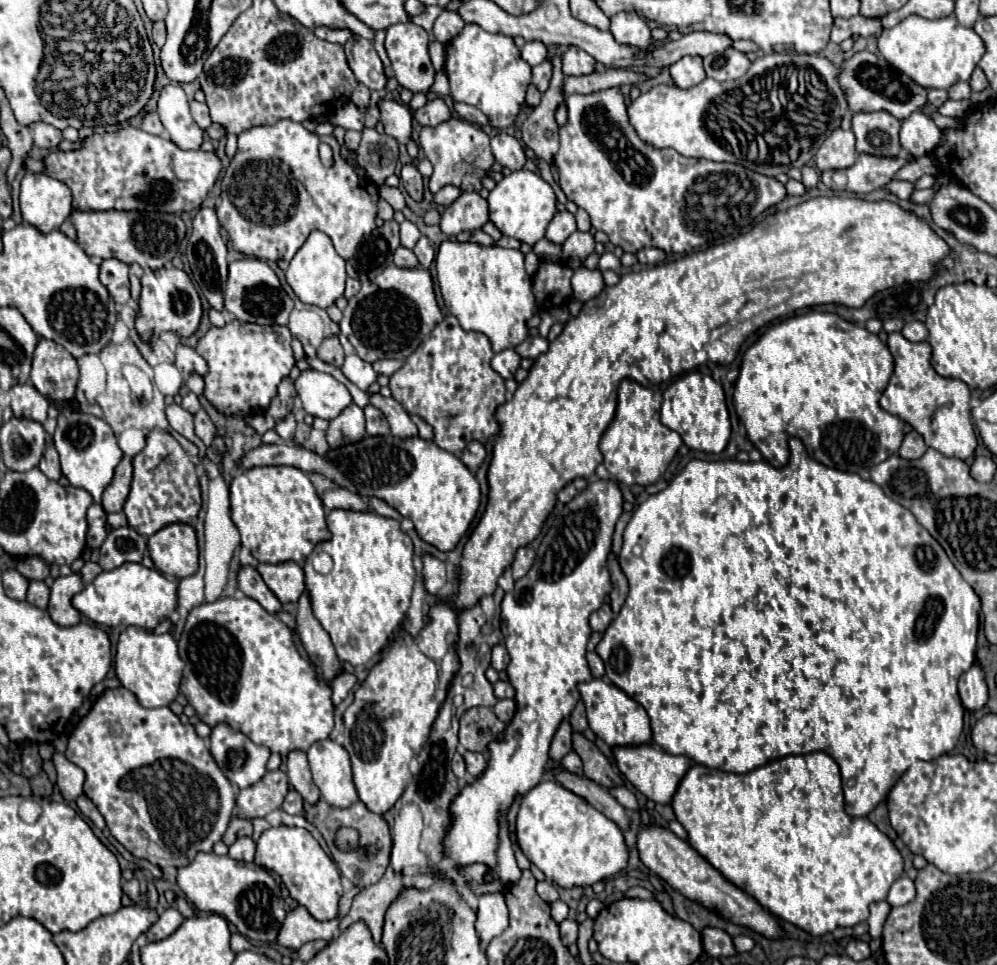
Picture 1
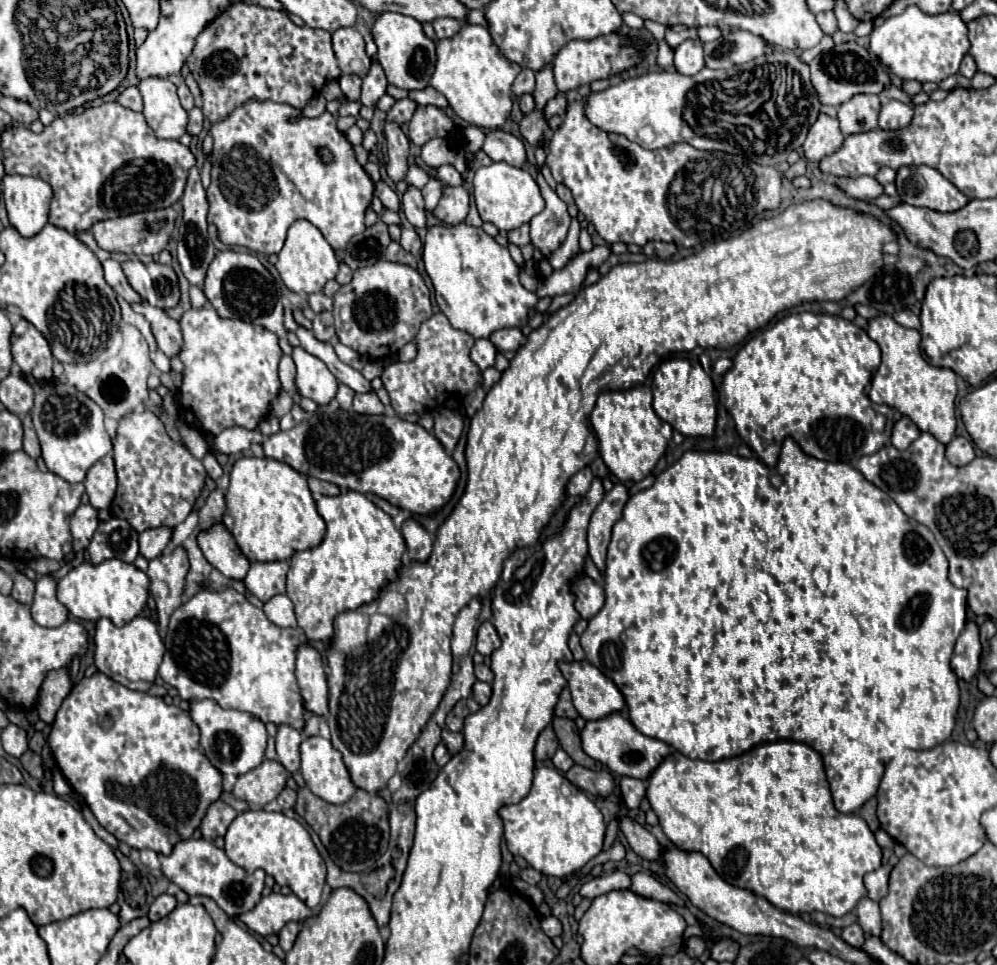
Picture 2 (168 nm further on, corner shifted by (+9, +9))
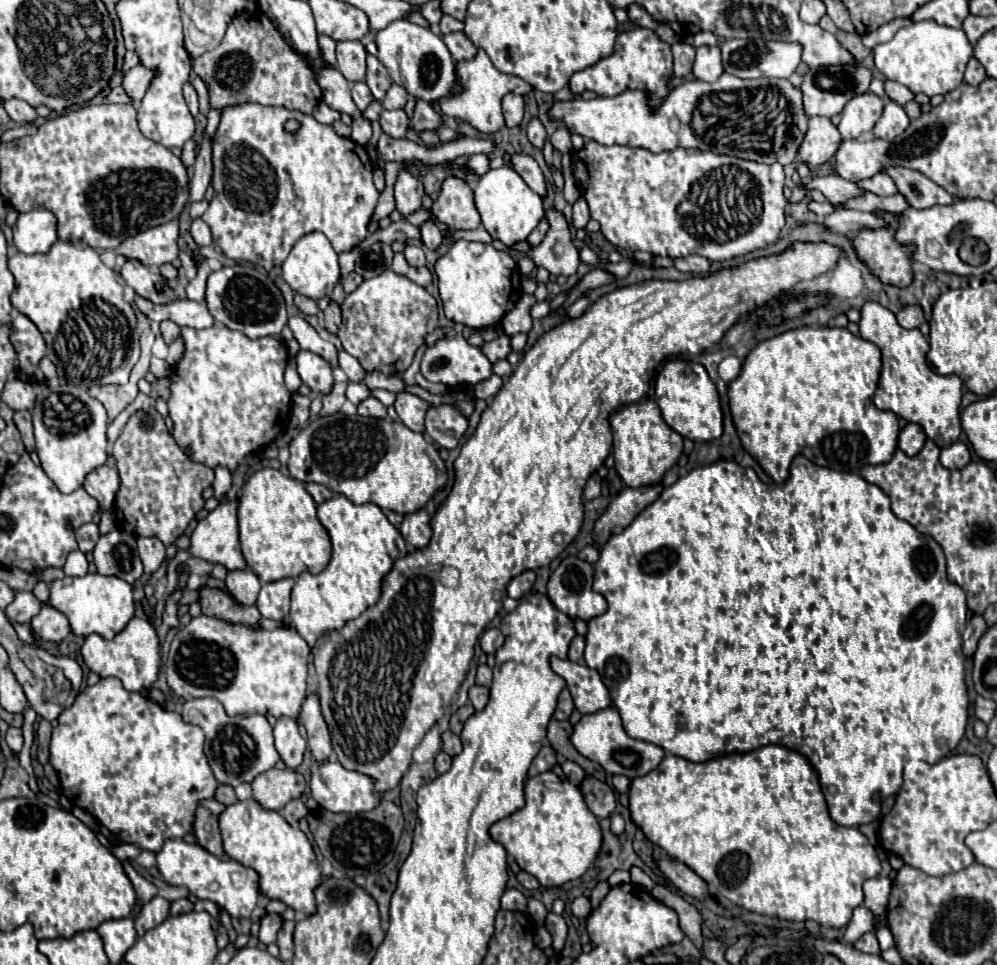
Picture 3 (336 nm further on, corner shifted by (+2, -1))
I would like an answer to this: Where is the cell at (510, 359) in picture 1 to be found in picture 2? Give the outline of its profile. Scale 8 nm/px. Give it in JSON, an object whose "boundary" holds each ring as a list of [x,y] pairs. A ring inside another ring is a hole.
{"boundary":[[[475,340],[475,346],[471,348],[471,360],[481,370],[495,366],[495,356],[497,356],[497,348],[493,346],[491,340]]]}

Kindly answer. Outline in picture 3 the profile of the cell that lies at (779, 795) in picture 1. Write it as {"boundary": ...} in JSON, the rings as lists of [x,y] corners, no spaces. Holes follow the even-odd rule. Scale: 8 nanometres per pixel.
{"boundary":[[[768,744],[768,746],[760,746],[756,750],[750,752],[732,752],[732,754],[724,754],[718,758],[710,758],[706,762],[690,762],[686,758],[674,756],[674,754],[666,754],[662,758],[662,762],[658,764],[656,770],[648,772],[646,776],[640,778],[632,778],[630,782],[630,790],[628,790],[628,798],[630,798],[630,818],[632,822],[642,830],[642,834],[656,846],[660,846],[668,856],[684,862],[690,870],[694,870],[700,878],[704,878],[710,886],[710,892],[718,898],[726,898],[734,904],[738,904],[744,910],[762,914],[762,916],[770,916],[770,918],[780,918],[780,920],[788,920],[788,922],[804,922],[804,920],[814,920],[820,926],[826,928],[842,928],[850,922],[852,918],[852,910],[856,906],[862,904],[864,896],[862,896],[862,882],[868,878],[874,878],[880,874],[880,858],[876,854],[876,848],[868,842],[868,838],[856,830],[856,828],[844,828],[840,824],[836,824],[826,808],[826,800],[822,796],[820,790],[820,782],[818,782],[818,774],[816,770],[810,766],[810,762],[798,754],[796,750],[790,750],[786,746],[780,744]]]}

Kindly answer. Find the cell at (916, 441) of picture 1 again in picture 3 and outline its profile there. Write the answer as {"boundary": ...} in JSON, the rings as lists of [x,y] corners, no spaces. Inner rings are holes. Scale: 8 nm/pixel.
{"boundary":[[[906,424],[898,438],[898,448],[908,456],[916,456],[926,442],[926,432],[918,424]]]}

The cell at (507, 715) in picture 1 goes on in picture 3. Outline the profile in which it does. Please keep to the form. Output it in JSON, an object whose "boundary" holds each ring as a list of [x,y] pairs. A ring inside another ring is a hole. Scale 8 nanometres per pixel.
{"boundary":[[[472,686],[470,690],[468,690],[468,698],[470,698],[470,702],[472,702],[472,706],[476,708],[476,710],[482,710],[484,706],[486,706],[486,702],[488,702],[488,696],[490,696],[490,690],[486,688],[486,686]]]}

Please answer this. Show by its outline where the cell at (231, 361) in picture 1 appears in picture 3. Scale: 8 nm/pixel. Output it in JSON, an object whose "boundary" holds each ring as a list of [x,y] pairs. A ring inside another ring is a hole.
{"boundary":[[[214,324],[214,328],[206,330],[182,328],[182,338],[184,354],[170,374],[168,414],[174,424],[172,436],[184,452],[190,452],[190,460],[208,468],[224,466],[234,472],[236,466],[244,460],[244,456],[272,444],[276,436],[282,434],[288,426],[288,412],[292,400],[292,392],[284,384],[288,348],[278,338],[266,336],[250,340],[242,332],[230,330],[222,324]]]}

